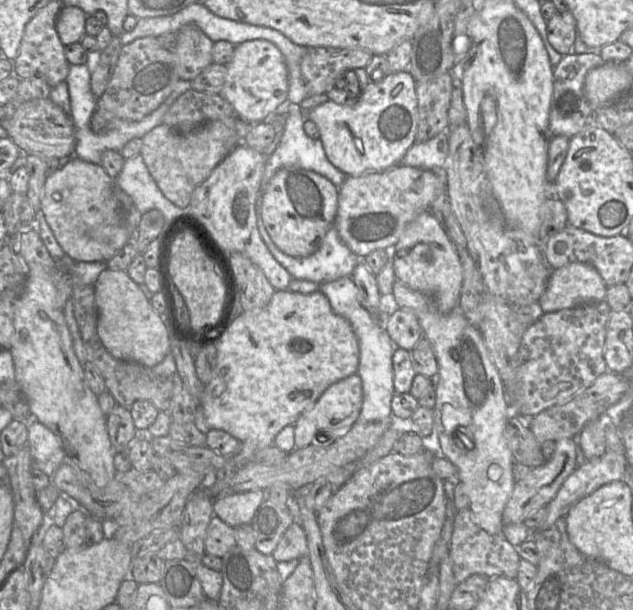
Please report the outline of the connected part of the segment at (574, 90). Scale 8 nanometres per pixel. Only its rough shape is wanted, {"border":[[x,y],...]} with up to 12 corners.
{"border":[[599,54],[564,55],[553,69],[549,129],[571,138],[594,123],[584,95]]}

